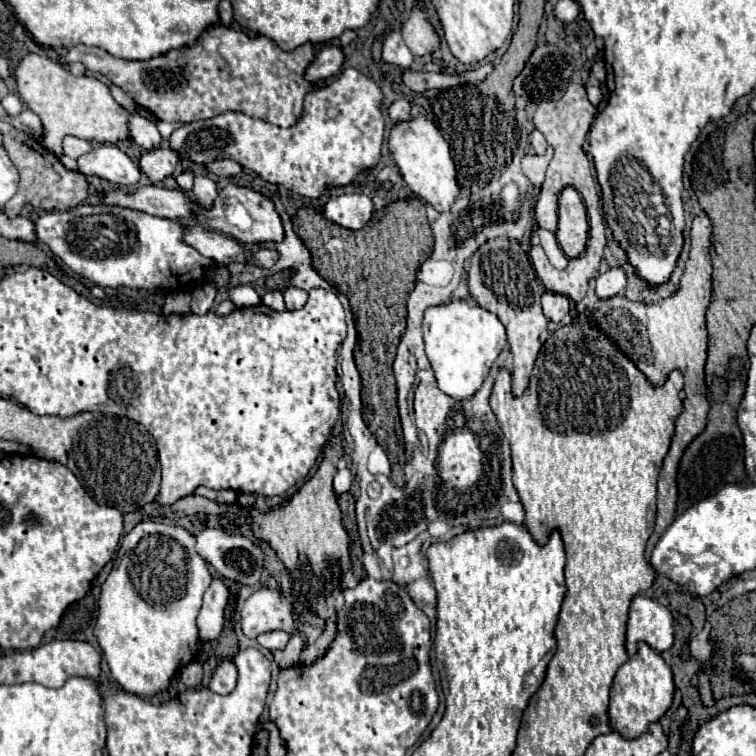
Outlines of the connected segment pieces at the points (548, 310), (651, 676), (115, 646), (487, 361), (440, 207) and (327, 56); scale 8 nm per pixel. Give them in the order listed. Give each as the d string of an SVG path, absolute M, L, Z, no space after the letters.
M543 293L541 297L543 303L543 313L549 321L553 323L561 323L567 315L569 315L569 299L563 295L555 295L555 293Z
M641 643L639 653L635 659L629 659L615 677L615 683L611 687L611 703L609 703L609 717L615 731L619 731L625 739L635 739L645 729L649 729L651 723L659 721L667 709L673 703L675 683L671 667L663 661L663 657L649 649L649 645Z
M141 521L121 543L115 567L101 585L99 617L95 623L95 637L109 663L111 677L129 693L153 697L167 691L173 675L189 665L201 651L197 641L197 613L201 609L203 593L211 583L207 561L195 551L195 537L177 525L163 525L155 521Z
M453 301L425 311L423 341L439 389L455 401L465 401L471 399L487 379L489 369L507 345L507 335L493 313L469 301Z
M415 117L411 121L401 121L391 129L389 151L391 151L391 157L395 159L401 175L403 175L405 183L409 185L409 189L417 197L427 201L439 213L449 213L451 207L459 199L461 187L459 187L451 147L443 139L441 131L431 121L427 121L425 117Z
M327 45L307 65L305 79L309 83L325 81L327 77L333 77L341 69L341 65L343 65L343 51L339 47L335 47L335 45Z

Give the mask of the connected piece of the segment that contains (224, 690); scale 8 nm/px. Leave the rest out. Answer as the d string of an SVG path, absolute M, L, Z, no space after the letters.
M223 661L215 667L213 671L213 679L209 683L209 689L219 693L219 695L229 695L235 689L237 681L237 669L233 661Z

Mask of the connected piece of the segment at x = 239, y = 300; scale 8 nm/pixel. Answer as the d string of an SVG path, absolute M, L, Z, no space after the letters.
M249 285L229 289L229 295L231 295L231 301L237 307L253 307L253 305L261 303L261 297L257 295L257 291L253 287L249 287Z

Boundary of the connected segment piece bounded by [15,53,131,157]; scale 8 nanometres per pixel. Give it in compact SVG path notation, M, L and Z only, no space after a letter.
M29 53L17 65L15 79L21 99L33 113L39 115L47 131L43 145L57 157L63 155L61 141L65 135L99 143L117 143L129 139L131 113L125 107L117 105L109 87L95 77L75 77L61 63L55 63L45 55Z

